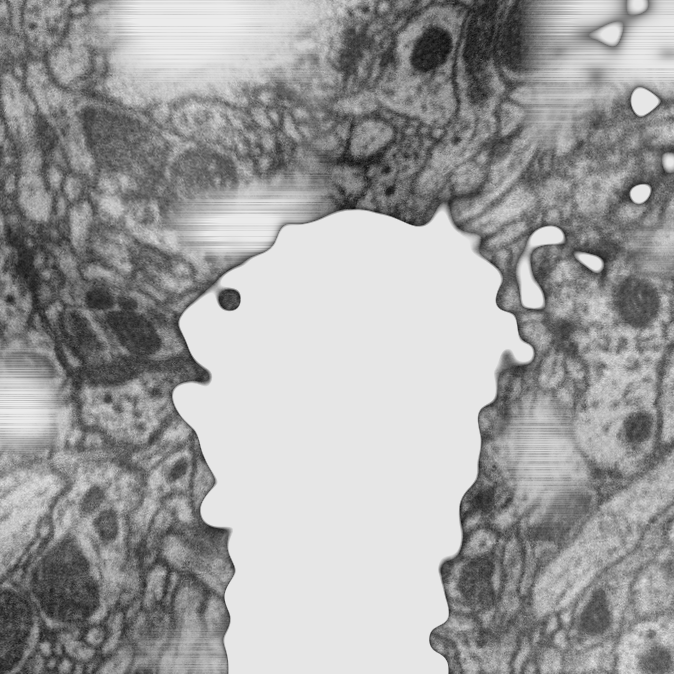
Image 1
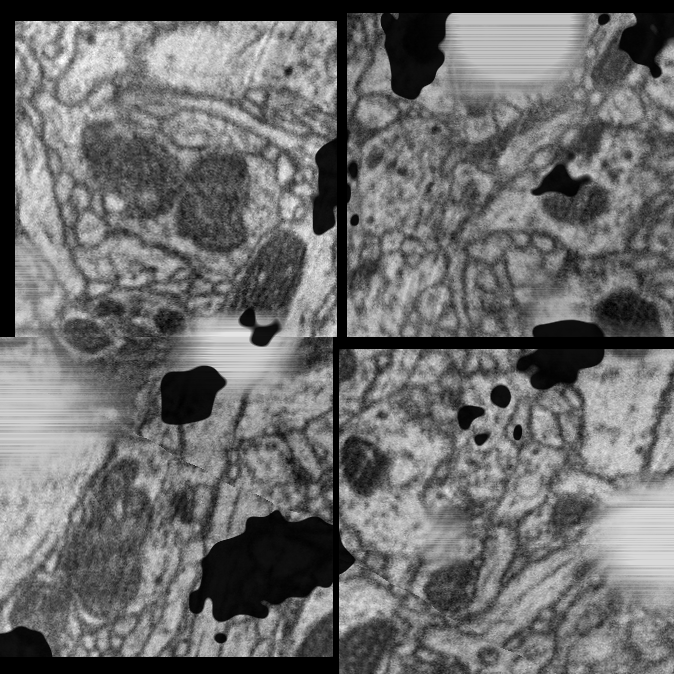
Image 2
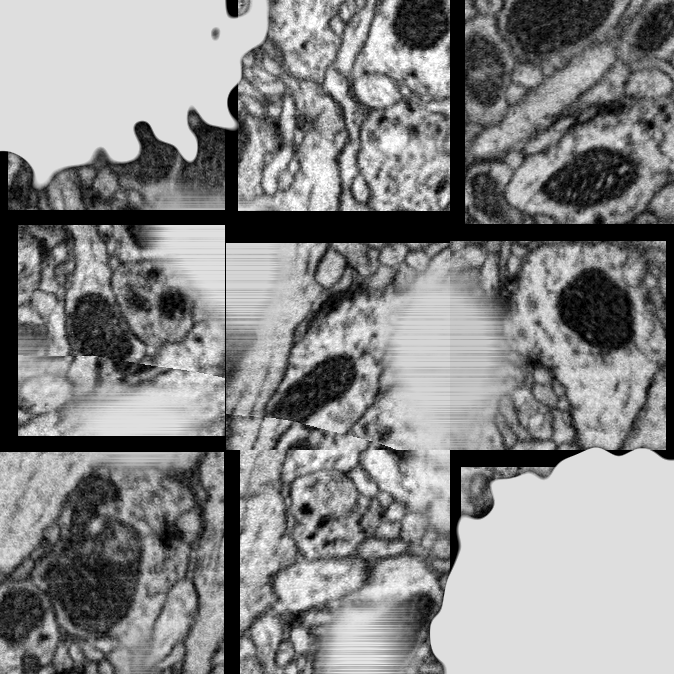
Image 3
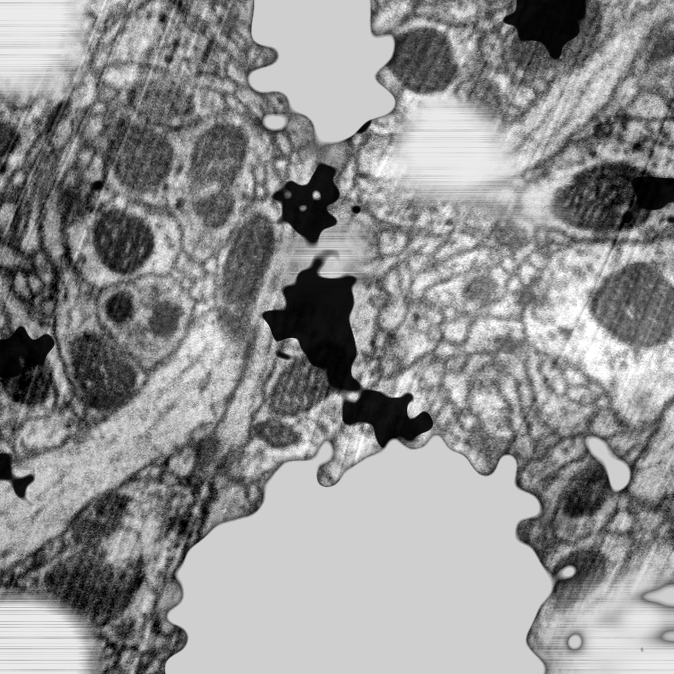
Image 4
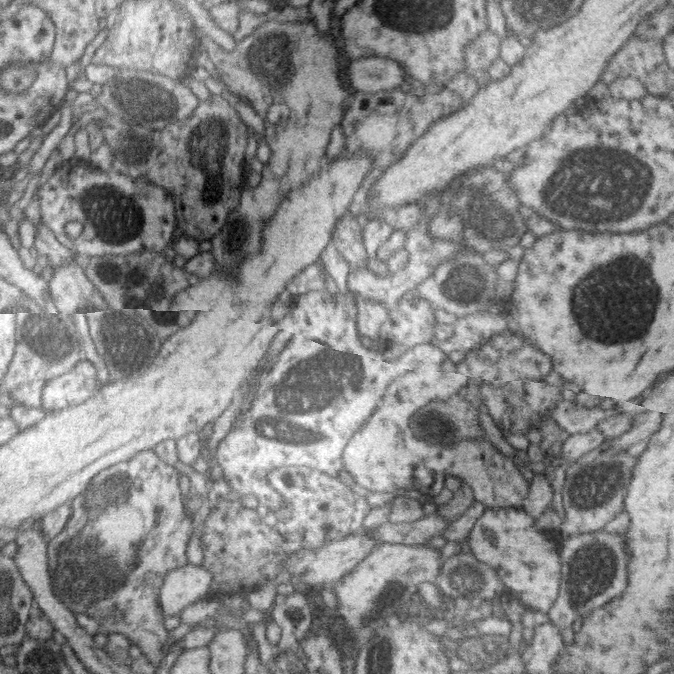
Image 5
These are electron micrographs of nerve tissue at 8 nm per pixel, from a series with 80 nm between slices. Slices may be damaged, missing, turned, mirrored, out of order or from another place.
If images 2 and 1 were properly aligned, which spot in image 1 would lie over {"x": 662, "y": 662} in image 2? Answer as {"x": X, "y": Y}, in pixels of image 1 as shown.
{"x": 664, "y": 672}

